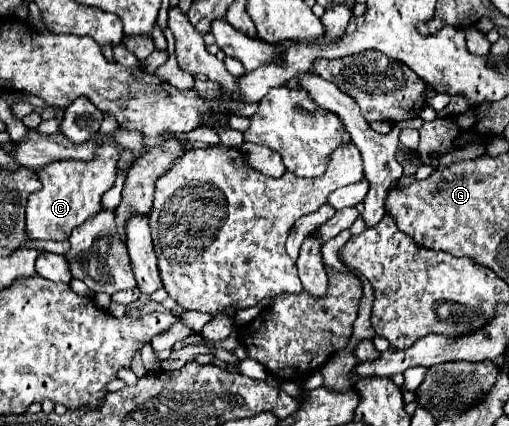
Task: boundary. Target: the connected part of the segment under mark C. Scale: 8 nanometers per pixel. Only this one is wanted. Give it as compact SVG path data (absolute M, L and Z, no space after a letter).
M99 145L91 161L57 161L41 167L37 177L41 189L29 195L27 201L27 235L29 239L53 239L65 241L69 233L83 221L101 211L101 197L109 191L117 177L119 149L109 145Z

